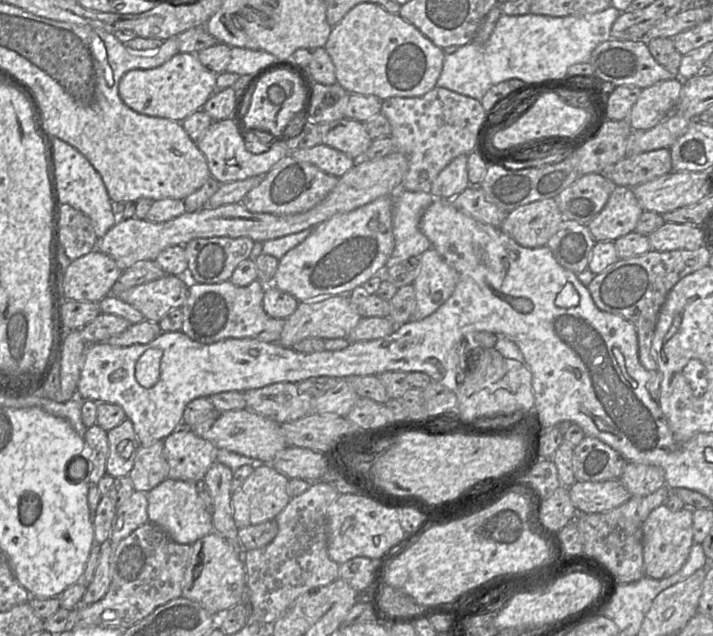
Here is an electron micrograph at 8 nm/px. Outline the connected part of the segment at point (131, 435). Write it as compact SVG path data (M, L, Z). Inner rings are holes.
M125 418L118 426L107 431L107 437L109 454L106 472L114 478L127 476L139 448L132 421Z

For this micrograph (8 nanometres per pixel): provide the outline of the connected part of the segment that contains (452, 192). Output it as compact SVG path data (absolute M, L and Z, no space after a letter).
M467 155L454 158L435 178L430 193L435 199L452 200L463 192L470 183L467 173Z

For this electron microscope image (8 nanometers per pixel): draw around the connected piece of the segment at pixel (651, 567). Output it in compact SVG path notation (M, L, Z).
M665 504L654 509L643 524L644 574L653 579L664 579L677 573L685 564L693 541L693 510L688 507L671 511Z

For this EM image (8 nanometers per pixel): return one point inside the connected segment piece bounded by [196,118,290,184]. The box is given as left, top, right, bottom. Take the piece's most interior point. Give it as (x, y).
(222, 145)

